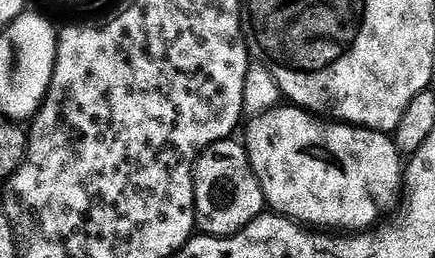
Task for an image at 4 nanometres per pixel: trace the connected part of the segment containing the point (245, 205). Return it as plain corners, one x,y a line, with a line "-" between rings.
228,138
212,143
207,150
198,155
197,162
193,164
193,208
197,214
196,230
200,234
218,237
235,235
266,210
265,194
251,169
251,161
249,154
245,152
244,142
233,142
232,138

